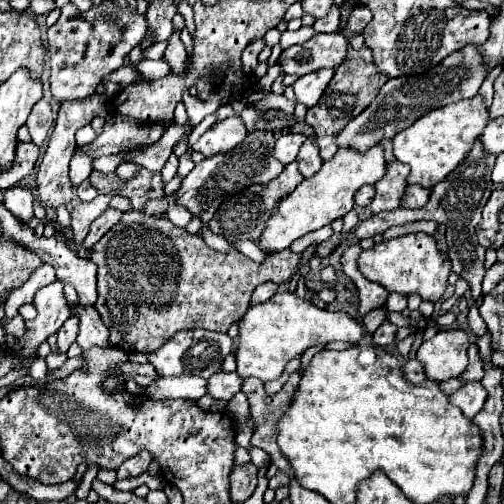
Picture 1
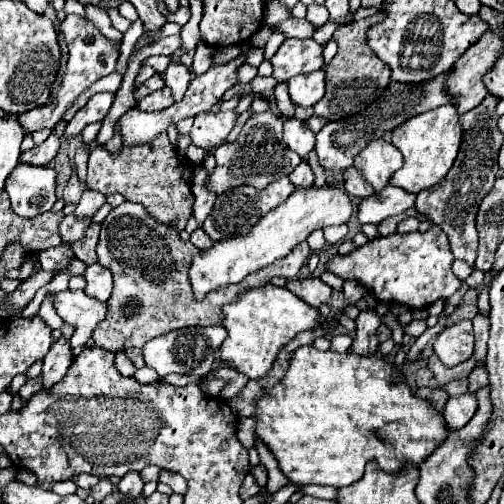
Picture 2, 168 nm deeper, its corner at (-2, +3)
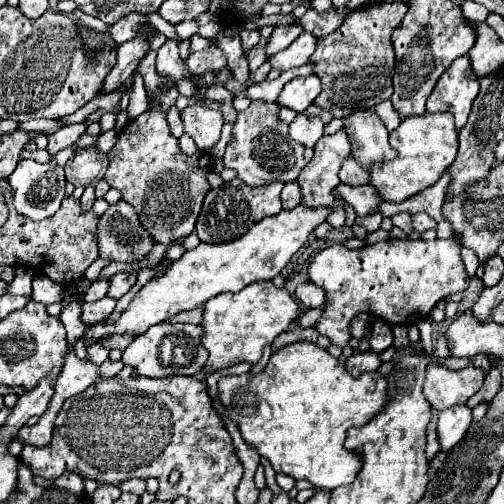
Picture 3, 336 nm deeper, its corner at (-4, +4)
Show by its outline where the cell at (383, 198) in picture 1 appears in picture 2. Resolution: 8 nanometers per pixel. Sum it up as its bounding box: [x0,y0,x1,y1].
[354,137,402,193]

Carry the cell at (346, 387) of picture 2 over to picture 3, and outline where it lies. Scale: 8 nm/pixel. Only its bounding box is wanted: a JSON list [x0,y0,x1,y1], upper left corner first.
[218,342,388,490]

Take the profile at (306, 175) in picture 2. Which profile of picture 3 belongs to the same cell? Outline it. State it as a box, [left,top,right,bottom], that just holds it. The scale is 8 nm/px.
[282,180,302,208]

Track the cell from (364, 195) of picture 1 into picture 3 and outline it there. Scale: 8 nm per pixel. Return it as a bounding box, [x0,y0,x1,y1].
[338,156,370,186]

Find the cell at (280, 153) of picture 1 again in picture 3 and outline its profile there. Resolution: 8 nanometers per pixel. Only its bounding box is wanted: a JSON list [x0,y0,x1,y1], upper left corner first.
[290,114,322,148]

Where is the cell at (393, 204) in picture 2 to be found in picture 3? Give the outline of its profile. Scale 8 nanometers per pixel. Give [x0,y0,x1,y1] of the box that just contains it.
[334,184,384,216]

